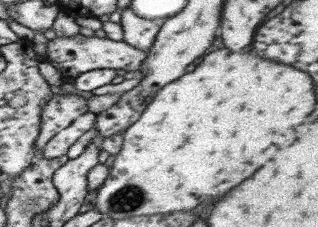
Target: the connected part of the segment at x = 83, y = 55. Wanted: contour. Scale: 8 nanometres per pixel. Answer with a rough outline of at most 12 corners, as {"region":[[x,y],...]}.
{"region":[[80,32],[47,43],[64,81],[94,69],[139,71],[148,50]]}

